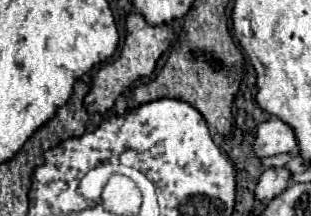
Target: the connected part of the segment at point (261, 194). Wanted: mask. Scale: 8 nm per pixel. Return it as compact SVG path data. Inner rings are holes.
M269 168L263 172L255 196L259 200L273 200L289 186L289 180L291 180L291 172L287 168Z

